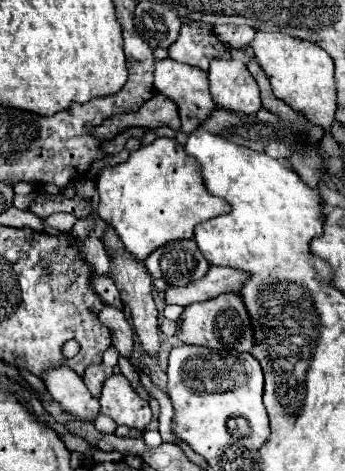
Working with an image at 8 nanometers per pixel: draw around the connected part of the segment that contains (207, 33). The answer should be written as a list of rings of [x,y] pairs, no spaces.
[[[182,25],[178,41],[168,51],[170,59],[200,67],[202,71],[208,71],[212,59],[230,59],[230,49],[210,29],[198,25]]]

